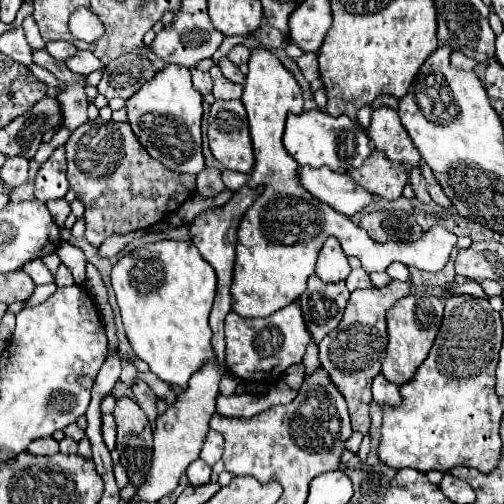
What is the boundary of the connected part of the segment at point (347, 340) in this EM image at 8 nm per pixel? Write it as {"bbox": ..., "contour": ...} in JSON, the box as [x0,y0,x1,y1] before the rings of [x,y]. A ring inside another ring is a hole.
{"bbox":[319,278,411,434],"contour":[[[411,278],[401,282],[401,280],[391,280],[385,288],[373,288],[373,290],[355,290],[351,292],[351,298],[347,302],[343,320],[339,322],[341,326],[337,326],[333,332],[329,332],[321,342],[319,342],[319,360],[321,366],[329,372],[331,380],[337,384],[337,388],[341,390],[341,394],[345,396],[347,404],[349,404],[349,414],[351,414],[351,426],[353,430],[359,430],[361,434],[367,434],[369,426],[371,426],[371,382],[373,378],[381,372],[381,362],[385,358],[385,348],[387,348],[387,310],[399,300],[405,298],[407,294],[411,294]]]}

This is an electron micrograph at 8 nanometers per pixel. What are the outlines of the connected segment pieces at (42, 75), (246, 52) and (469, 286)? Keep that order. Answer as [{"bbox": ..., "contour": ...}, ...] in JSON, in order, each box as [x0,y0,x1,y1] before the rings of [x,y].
[{"bbox":[29,64,65,90],"contour":[[[33,64],[31,68],[29,68],[31,72],[33,72],[33,76],[37,78],[37,80],[41,80],[41,82],[45,82],[47,86],[59,86],[61,90],[65,88],[55,76],[53,76],[53,72],[49,72],[49,70],[45,70],[45,68],[41,68],[41,66],[37,66],[37,64]]]},{"bbox":[227,44,251,66],"contour":[[[243,44],[233,46],[233,48],[231,48],[231,52],[227,54],[227,58],[229,58],[233,64],[237,64],[237,66],[241,66],[243,62],[247,62],[247,60],[249,60],[249,56],[251,56],[251,50],[249,50],[247,46],[243,46]]]},{"bbox":[447,282,485,298],"contour":[[[449,282],[447,284],[447,288],[451,288],[451,292],[453,294],[471,294],[471,296],[481,296],[481,298],[485,298],[485,292],[481,290],[481,286],[479,284],[475,284],[475,282],[463,282],[463,284],[455,284],[455,282]]]}]

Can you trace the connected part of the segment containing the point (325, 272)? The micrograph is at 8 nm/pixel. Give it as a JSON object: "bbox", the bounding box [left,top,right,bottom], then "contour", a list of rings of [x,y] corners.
{"bbox":[315,238,349,282],"contour":[[[327,238],[325,244],[321,246],[319,256],[317,256],[315,274],[323,282],[339,282],[349,276],[349,262],[337,238]]]}

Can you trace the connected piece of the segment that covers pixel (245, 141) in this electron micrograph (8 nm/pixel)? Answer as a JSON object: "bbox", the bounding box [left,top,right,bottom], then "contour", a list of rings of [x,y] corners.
{"bbox":[209,100,255,172],"contour":[[[215,100],[215,104],[211,106],[211,112],[209,112],[209,148],[211,148],[213,156],[227,170],[251,172],[251,168],[255,166],[247,112],[239,100]]]}

